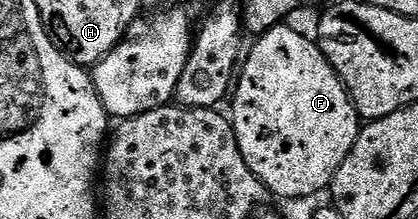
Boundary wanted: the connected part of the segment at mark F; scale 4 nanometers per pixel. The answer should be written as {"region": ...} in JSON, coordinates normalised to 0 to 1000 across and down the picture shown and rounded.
{"region":[[[684,123],[646,128],[641,142],[624,151],[610,178],[617,187],[600,210],[598,242],[591,256],[586,242],[584,269],[574,292],[574,324],[565,347],[565,379],[555,402],[555,461],[560,457],[555,562],[560,607],[565,612],[565,648],[574,648],[574,703],[584,703],[584,740],[593,740],[603,795],[612,795],[620,831],[636,854],[639,881],[656,890],[658,877],[660,890],[677,895],[684,913],[722,913],[730,895],[756,890],[758,877],[778,881],[789,845],[799,836],[804,776],[813,776],[823,721],[833,721],[833,703],[856,626],[861,534],[856,507],[847,493],[847,470],[837,457],[833,411],[818,388],[816,356],[811,356],[799,306],[785,283],[785,265],[775,265],[775,247],[763,228],[758,196],[744,169],[739,183],[727,151],[711,146],[703,128]]]}

